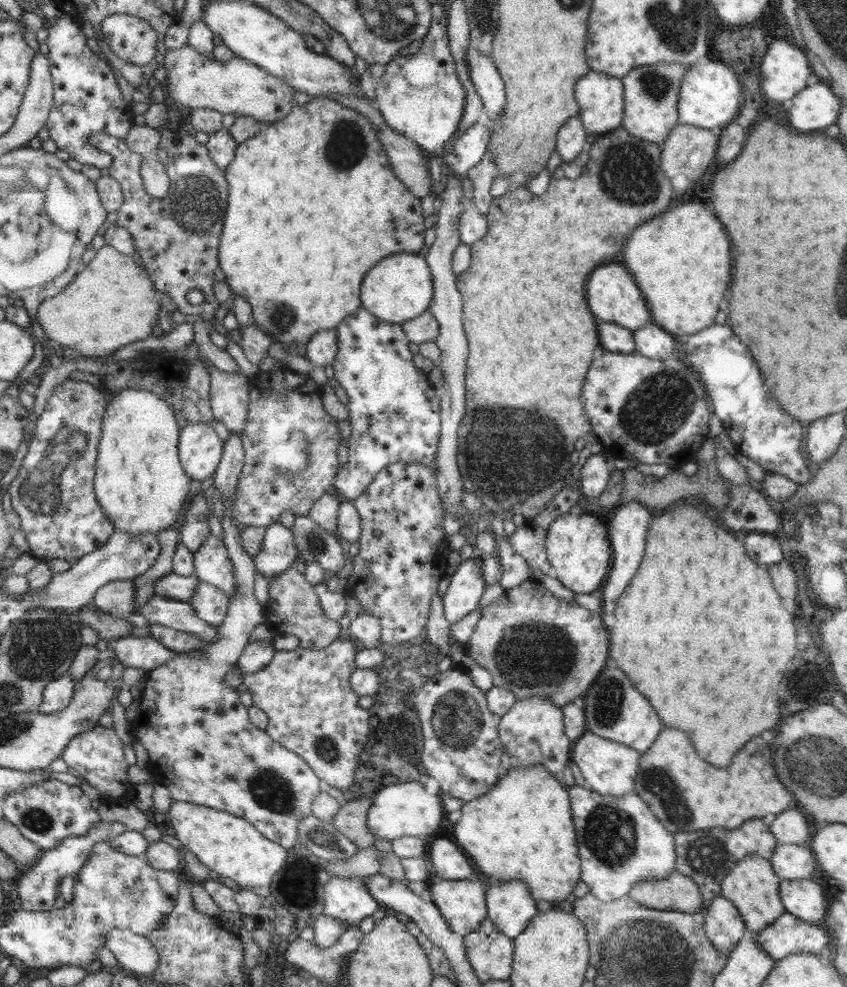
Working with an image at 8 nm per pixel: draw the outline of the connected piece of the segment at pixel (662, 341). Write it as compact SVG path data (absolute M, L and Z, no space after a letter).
M648 326L633 331L635 352L646 358L664 359L674 350L674 338L658 326Z

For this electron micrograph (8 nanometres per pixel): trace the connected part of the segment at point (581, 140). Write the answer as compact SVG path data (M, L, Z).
M578 115L568 119L560 129L555 150L560 153L562 162L574 160L576 156L589 148L586 142L588 135Z

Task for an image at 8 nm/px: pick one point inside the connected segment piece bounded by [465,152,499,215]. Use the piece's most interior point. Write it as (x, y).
(480, 179)

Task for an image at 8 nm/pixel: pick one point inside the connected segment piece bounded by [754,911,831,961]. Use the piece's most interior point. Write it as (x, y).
(788, 934)

